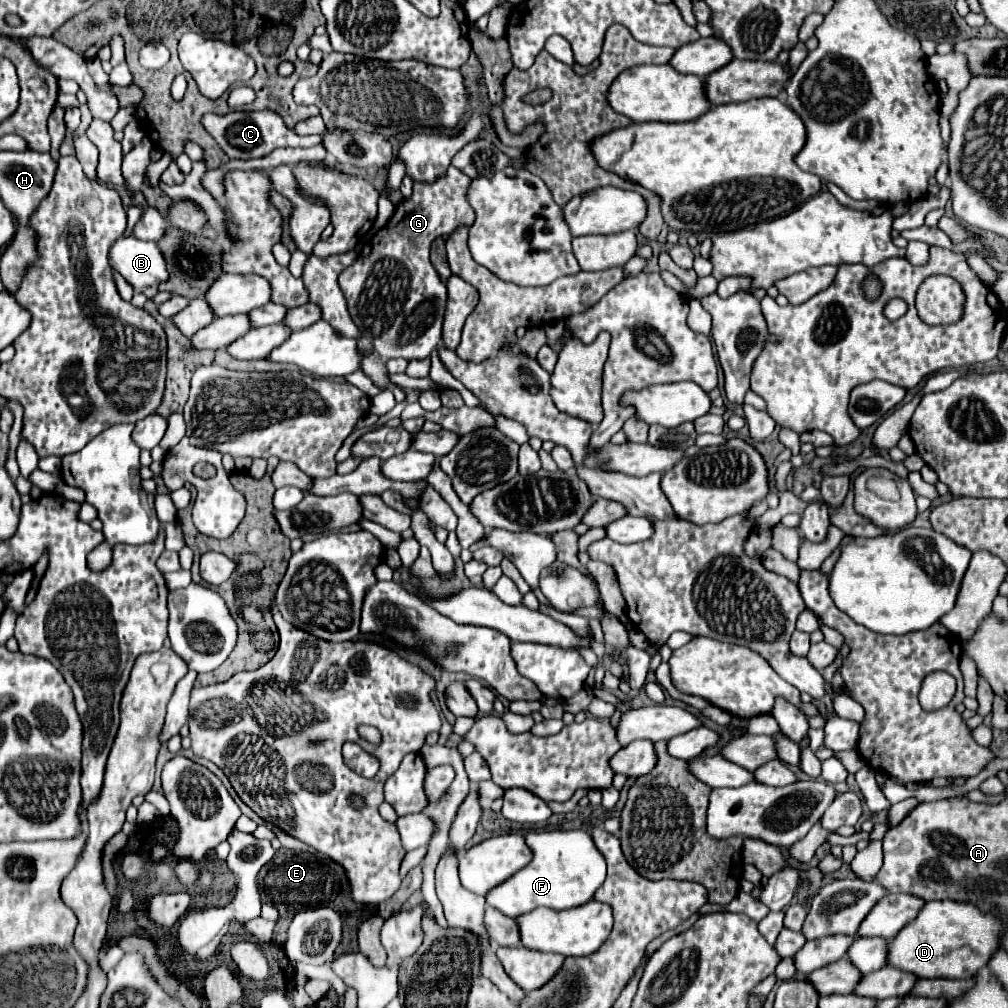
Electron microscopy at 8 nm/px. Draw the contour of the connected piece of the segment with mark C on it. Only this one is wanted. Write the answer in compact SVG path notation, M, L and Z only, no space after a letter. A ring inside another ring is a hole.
M269 109L263 111L233 111L227 115L205 115L203 117L205 129L213 135L213 139L219 143L219 147L231 157L231 159L255 159L265 157L277 147L312 147L321 143L321 135L299 136L289 129L283 119ZM273 147L273 149L271 149Z

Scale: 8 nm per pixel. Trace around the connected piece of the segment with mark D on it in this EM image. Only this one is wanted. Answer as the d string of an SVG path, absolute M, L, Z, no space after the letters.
M929 901L925 909L919 913L915 921L911 921L903 931L899 931L889 945L889 963L897 969L915 973L919 979L931 979L931 977L955 977L955 979L967 979L973 977L979 969L983 969L993 953L1001 947L999 933L1003 935L1003 921L1001 917L995 917L995 913L985 913L977 905L961 903L961 901Z

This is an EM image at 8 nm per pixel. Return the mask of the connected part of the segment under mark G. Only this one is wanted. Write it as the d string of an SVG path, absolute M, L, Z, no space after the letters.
M449 165L447 173L433 183L415 183L413 195L395 207L389 223L361 249L355 265L339 275L355 325L383 359L425 359L441 343L447 287L431 265L429 247L435 237L473 225L475 213L465 197L469 181Z

